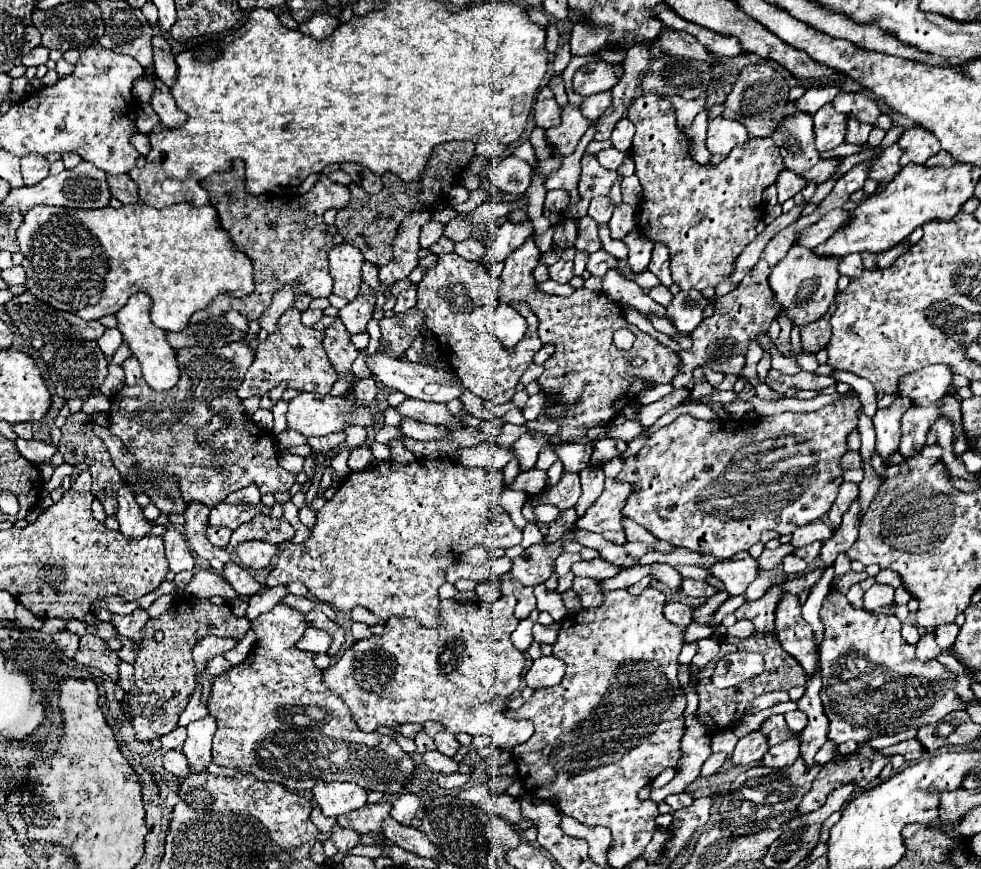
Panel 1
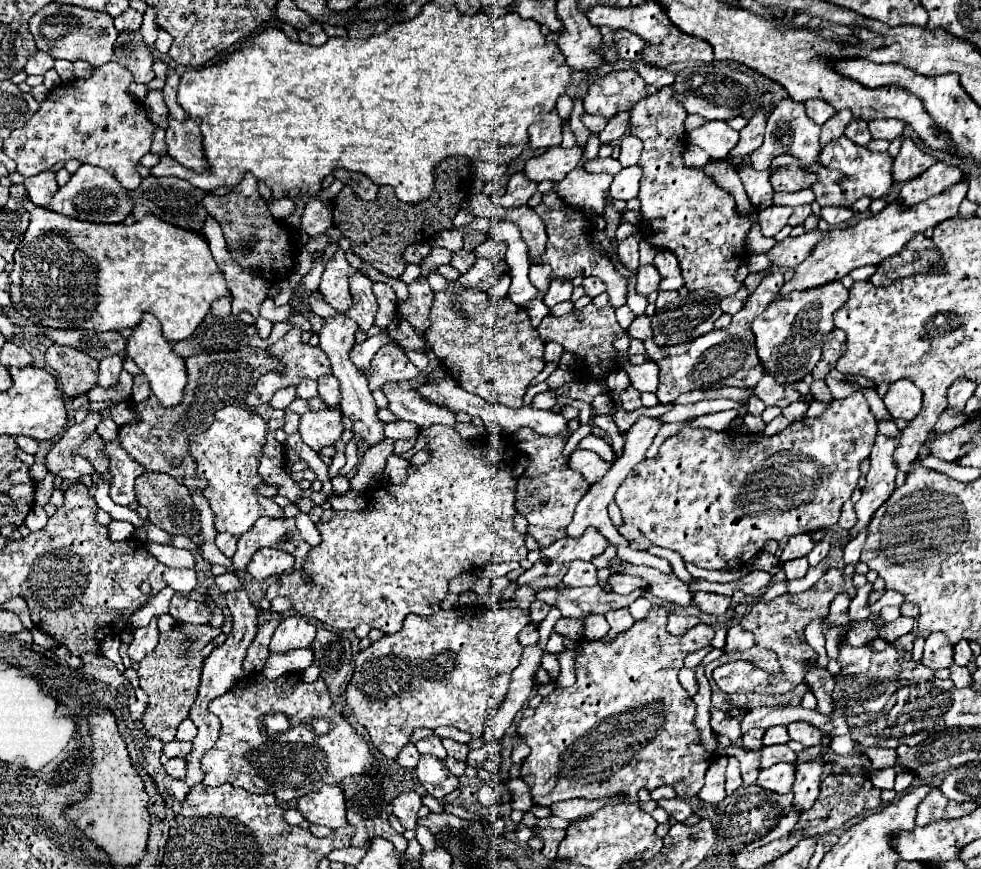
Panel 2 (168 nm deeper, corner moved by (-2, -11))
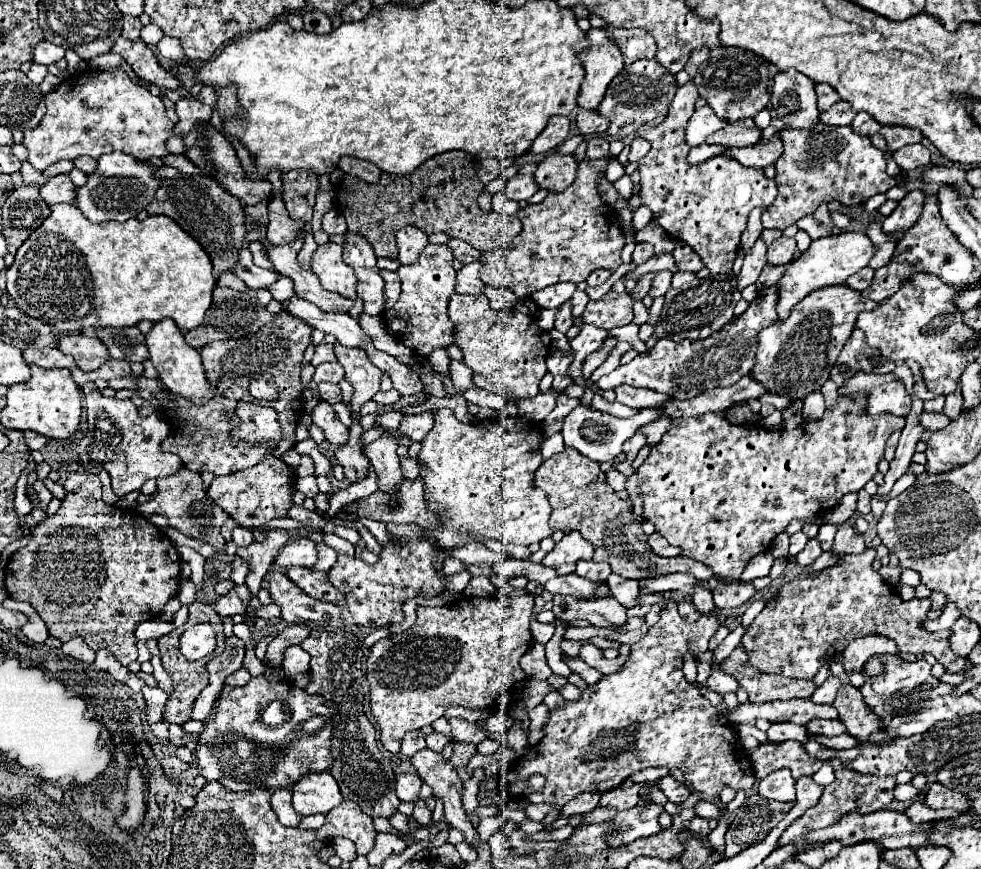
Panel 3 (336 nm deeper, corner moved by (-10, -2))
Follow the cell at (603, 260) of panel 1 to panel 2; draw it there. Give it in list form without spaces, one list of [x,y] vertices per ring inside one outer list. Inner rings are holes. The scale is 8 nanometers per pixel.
[[[594,276],[584,278],[582,286],[584,286],[584,290],[586,290],[586,296],[590,296],[590,298],[594,298],[594,296],[598,296],[598,294],[604,292],[604,282],[602,282],[600,278],[594,278]]]

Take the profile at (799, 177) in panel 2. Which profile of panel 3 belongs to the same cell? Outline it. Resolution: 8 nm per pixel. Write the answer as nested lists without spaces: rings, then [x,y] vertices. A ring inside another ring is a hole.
[[[774,135],[770,141],[758,141],[752,147],[742,147],[742,149],[736,147],[736,149],[730,149],[728,155],[734,157],[734,159],[738,159],[742,165],[764,169],[766,165],[774,165],[776,159],[780,159],[782,151],[784,151],[782,149],[782,143]]]

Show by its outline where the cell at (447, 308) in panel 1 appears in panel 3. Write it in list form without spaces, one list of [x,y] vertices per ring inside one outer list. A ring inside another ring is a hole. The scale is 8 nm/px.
[[[460,293],[450,297],[448,317],[454,321],[454,343],[462,349],[464,363],[474,371],[476,387],[520,399],[538,395],[538,383],[548,373],[546,355],[552,337],[538,327],[534,317],[518,311],[494,311],[486,295]]]

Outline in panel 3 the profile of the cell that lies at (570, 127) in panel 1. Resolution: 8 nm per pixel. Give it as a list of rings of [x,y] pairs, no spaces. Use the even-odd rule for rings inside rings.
[[[552,151],[538,163],[534,179],[540,187],[546,187],[548,191],[562,191],[574,181],[576,167],[578,161],[574,155],[562,155],[558,151]]]

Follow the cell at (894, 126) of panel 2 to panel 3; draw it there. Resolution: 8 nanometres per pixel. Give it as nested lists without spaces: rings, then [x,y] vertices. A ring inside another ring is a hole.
[[[882,125],[880,133],[884,135],[884,139],[888,141],[888,147],[892,151],[908,145],[908,143],[918,143],[922,141],[922,133],[918,129],[910,129],[910,127],[888,127]]]

